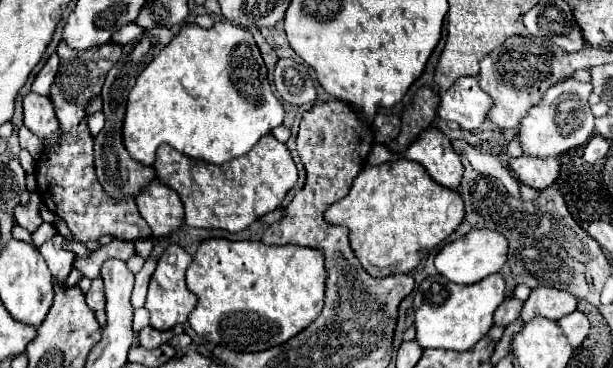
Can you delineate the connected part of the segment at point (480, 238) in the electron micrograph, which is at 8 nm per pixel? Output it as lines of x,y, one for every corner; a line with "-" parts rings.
473,230
467,236
445,244
435,258
435,266
451,282
475,284
475,282
479,282
479,280
487,278
489,274
495,274
503,268
503,264
507,262
507,250
509,250
509,242
501,232

